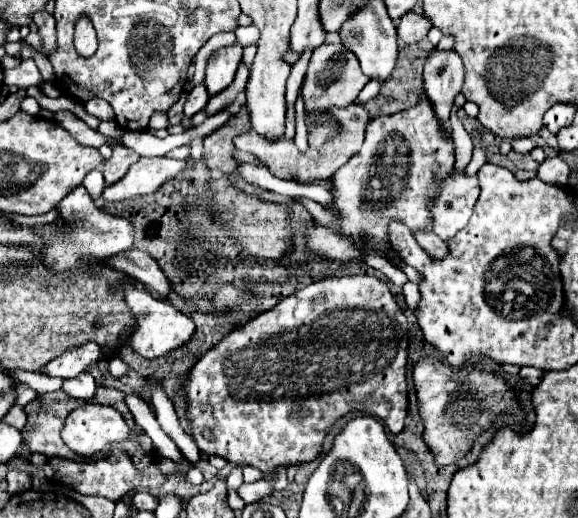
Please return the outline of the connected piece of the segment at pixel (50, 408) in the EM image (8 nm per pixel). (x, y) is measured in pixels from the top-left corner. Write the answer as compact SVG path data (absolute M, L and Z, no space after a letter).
M63 390L39 394L37 400L29 402L25 406L27 424L21 430L23 444L27 446L27 450L29 452L41 452L45 456L59 456L59 458L85 462L85 458L71 452L59 436L65 416L73 408L77 408L79 404L81 404L79 400L67 398L67 394Z

